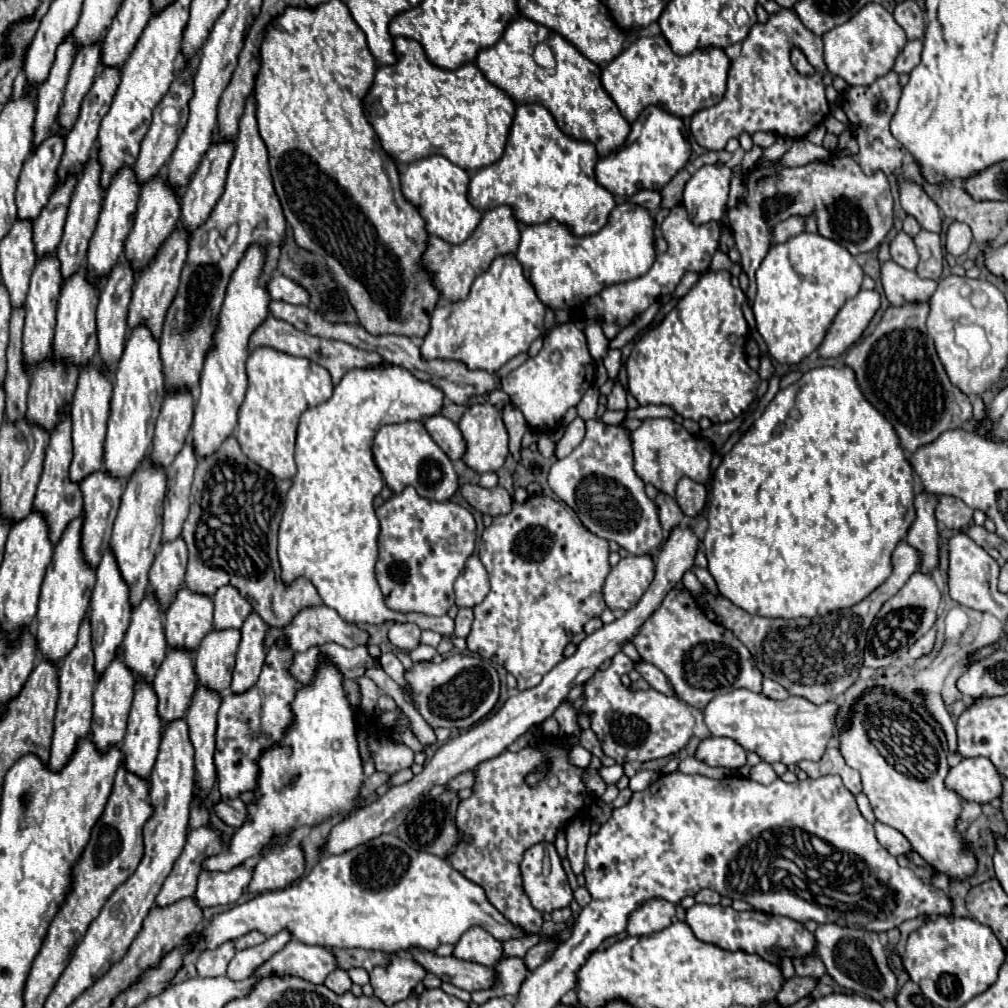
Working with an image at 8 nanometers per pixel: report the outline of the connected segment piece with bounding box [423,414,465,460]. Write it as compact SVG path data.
M441 414L425 418L423 424L425 424L425 430L429 432L429 436L433 436L433 440L437 442L437 446L439 446L451 460L459 460L459 458L463 456L465 442L463 442L463 436L461 436L457 424L453 424L451 420L447 420L447 418L441 416Z

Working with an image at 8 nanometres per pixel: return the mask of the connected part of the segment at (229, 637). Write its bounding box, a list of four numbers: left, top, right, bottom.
[195,630,239,694]

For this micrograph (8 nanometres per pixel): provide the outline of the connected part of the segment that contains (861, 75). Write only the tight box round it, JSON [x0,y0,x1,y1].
[823,2,905,86]

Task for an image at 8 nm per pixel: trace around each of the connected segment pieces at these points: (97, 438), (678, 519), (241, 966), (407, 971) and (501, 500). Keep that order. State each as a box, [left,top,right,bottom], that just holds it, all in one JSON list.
[[69,364,113,482],[655,494,685,532],[227,932,291,980],[371,954,425,1006],[461,484,513,516]]

